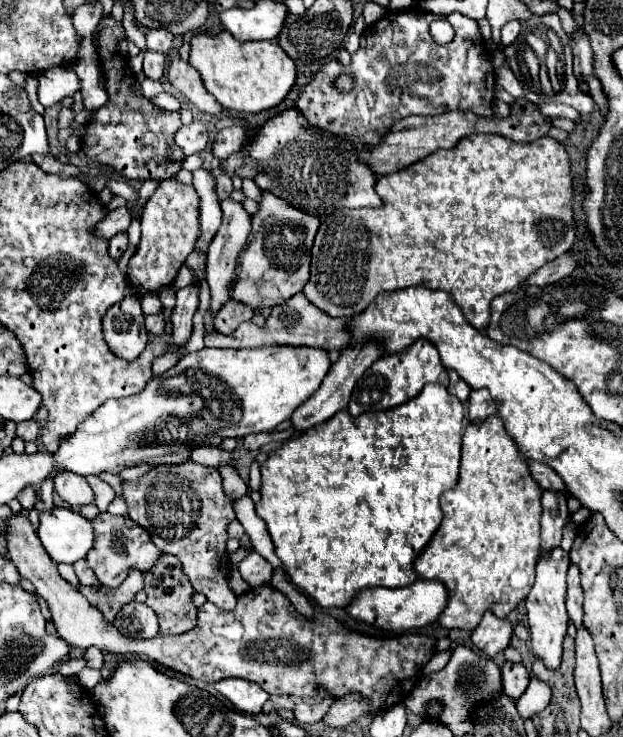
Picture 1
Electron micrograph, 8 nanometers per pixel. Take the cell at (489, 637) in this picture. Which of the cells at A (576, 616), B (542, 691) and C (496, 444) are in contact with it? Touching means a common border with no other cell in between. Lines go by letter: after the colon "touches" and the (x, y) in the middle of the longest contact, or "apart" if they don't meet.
A: apart
B: apart
C: touches (491, 613)

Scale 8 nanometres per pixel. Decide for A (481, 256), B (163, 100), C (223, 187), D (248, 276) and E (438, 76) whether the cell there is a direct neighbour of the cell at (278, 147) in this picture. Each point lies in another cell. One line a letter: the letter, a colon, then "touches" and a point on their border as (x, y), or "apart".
A: touches (361, 207)
B: apart
C: touches (225, 172)
D: touches (291, 204)
E: touches (302, 116)

